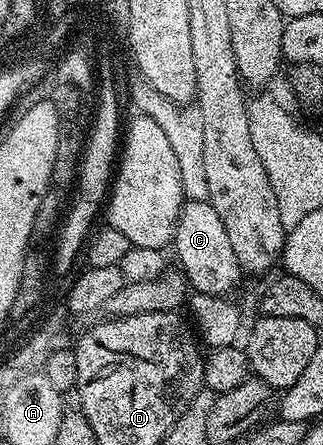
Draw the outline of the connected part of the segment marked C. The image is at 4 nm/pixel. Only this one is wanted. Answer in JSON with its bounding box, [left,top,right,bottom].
[173,200,245,296]

